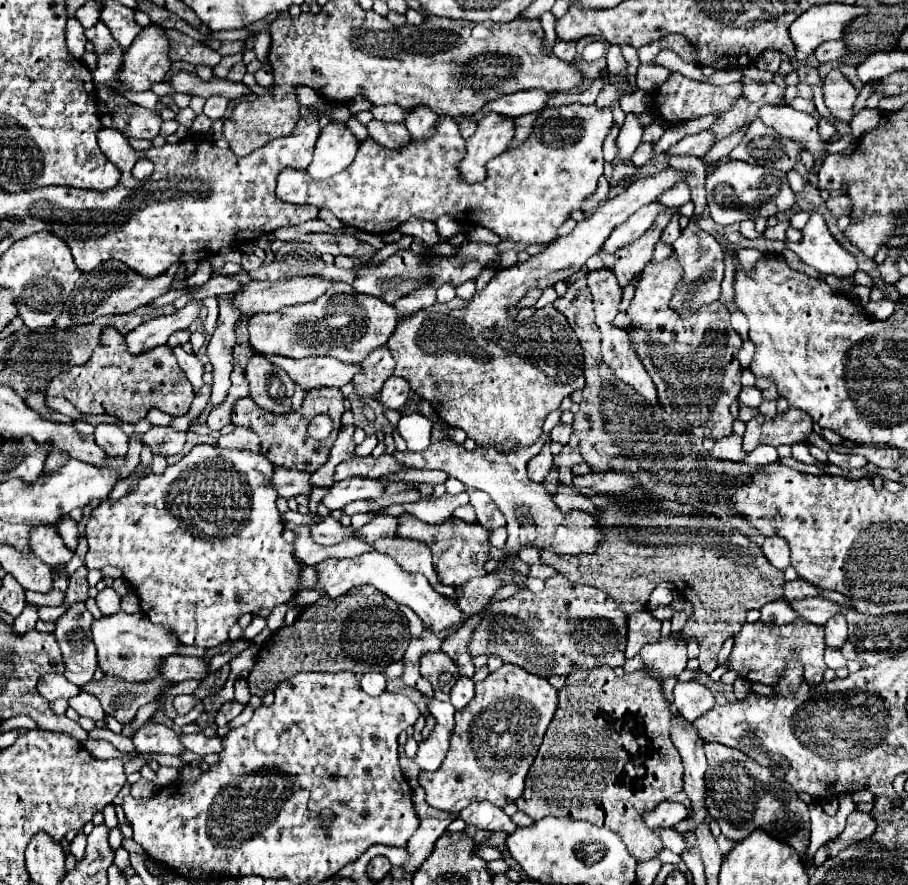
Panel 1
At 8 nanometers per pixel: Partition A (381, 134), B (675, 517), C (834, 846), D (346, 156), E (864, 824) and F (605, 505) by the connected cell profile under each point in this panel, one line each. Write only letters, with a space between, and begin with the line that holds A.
A
B F
C E
D

